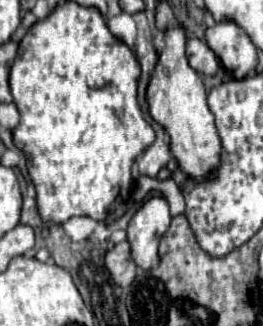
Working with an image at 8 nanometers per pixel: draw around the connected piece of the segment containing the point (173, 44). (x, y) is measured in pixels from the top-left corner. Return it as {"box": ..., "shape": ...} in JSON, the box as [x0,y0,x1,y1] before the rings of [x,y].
{"box":[146,27,220,177],"shape":[[[168,27],[164,31],[164,49],[158,55],[156,67],[146,87],[146,103],[154,121],[158,121],[170,135],[172,155],[188,177],[206,177],[210,169],[218,167],[220,141],[214,125],[214,115],[206,103],[206,89],[200,75],[186,59],[186,33],[184,27]]]}

